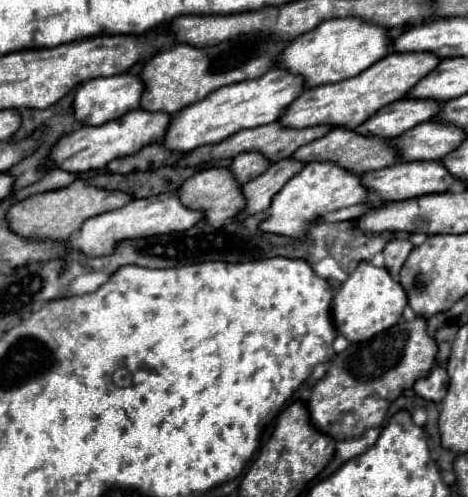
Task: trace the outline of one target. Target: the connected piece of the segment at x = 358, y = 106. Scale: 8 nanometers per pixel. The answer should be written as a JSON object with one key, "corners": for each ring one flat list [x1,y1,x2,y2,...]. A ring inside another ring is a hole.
{"corners":[[393,52,383,60,375,62,371,68,363,70,355,78,347,78,335,84,323,84,317,88,307,88,279,118,281,124,289,124,291,128,307,128,317,124,333,124,345,128,357,128,367,118,375,116,381,108,403,100,409,92,417,86,421,78,425,78,437,64,441,62,439,56,433,52]]}

